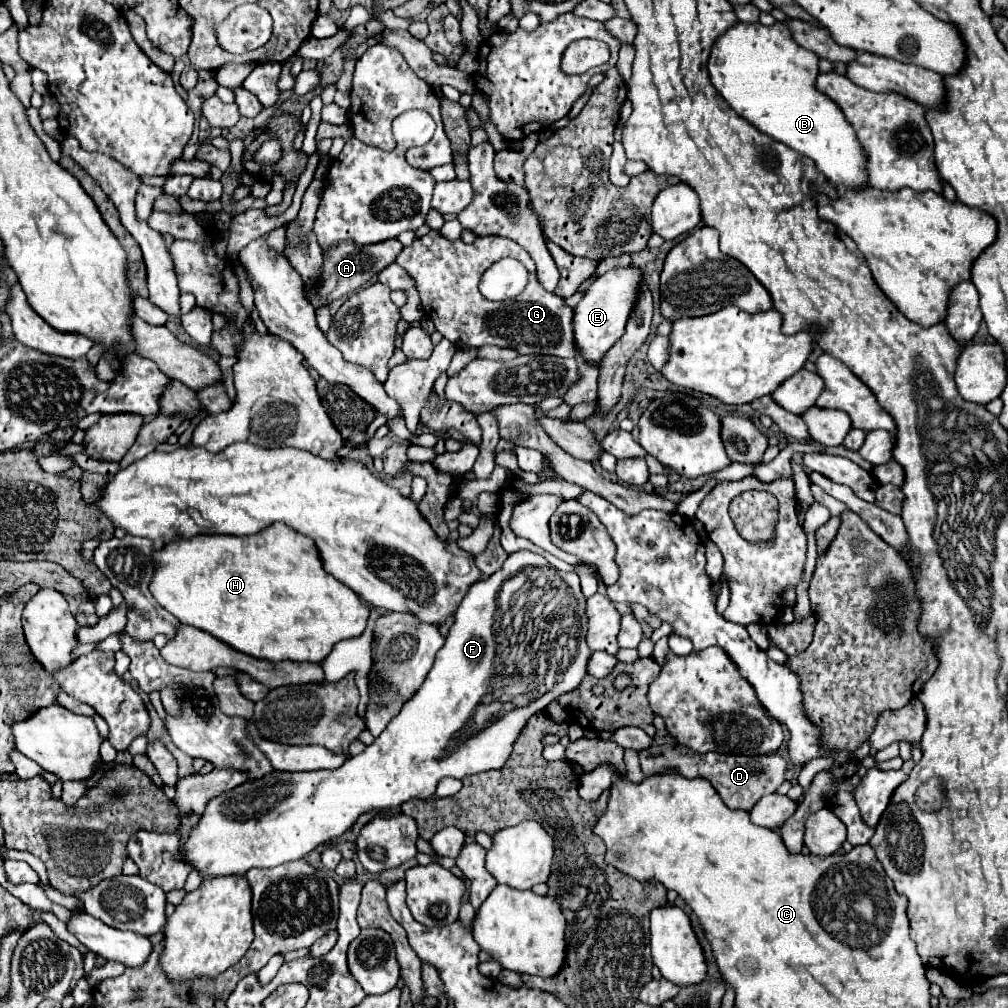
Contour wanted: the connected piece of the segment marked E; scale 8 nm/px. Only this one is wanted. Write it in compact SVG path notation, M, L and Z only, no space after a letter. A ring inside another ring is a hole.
M629 264L619 266L619 270L609 270L607 274L599 276L593 286L585 292L583 300L575 306L575 342L581 350L581 356L587 362L597 364L601 356L623 336L627 318L631 316L631 310L635 308L635 302L639 298L639 290L643 286L643 270L641 266Z

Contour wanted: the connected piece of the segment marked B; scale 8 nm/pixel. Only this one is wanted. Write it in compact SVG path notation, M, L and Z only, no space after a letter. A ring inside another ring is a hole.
M737 22L731 26L723 36L715 40L715 46L709 54L709 74L711 82L717 88L717 92L725 98L725 102L747 122L751 122L755 128L759 128L763 134L775 138L777 142L783 142L785 146L805 154L815 162L815 166L833 182L837 188L859 188L867 184L865 176L865 152L857 142L855 130L849 122L845 122L845 116L841 108L829 100L825 94L819 94L815 90L815 78L819 74L817 68L817 56L809 50L801 48L797 42L793 42L791 32L781 22L773 26L763 26L759 22Z

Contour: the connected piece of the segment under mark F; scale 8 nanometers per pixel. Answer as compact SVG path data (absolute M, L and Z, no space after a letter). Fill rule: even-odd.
M529 550L509 554L501 570L491 574L491 578L481 578L475 586L471 586L471 590L467 590L459 610L455 612L455 624L451 626L443 648L435 656L435 664L423 686L415 692L415 698L409 698L403 704L401 712L387 724L371 746L367 746L361 754L347 758L337 770L273 770L267 778L257 778L255 782L247 780L235 790L213 798L185 844L187 856L181 858L199 868L205 876L243 876L253 866L273 868L299 860L319 844L341 836L371 808L391 808L401 806L411 798L429 798L435 794L437 782L445 776L463 778L491 768L501 768L527 720L537 710L547 708L561 694L575 690L587 674L585 666L591 650L587 650L585 634L585 596L579 588L579 576L575 572L561 572L553 568L543 556ZM519 574L525 576L525 582L515 586L507 598L501 598L503 584ZM481 702L491 704L489 718L475 718Z

